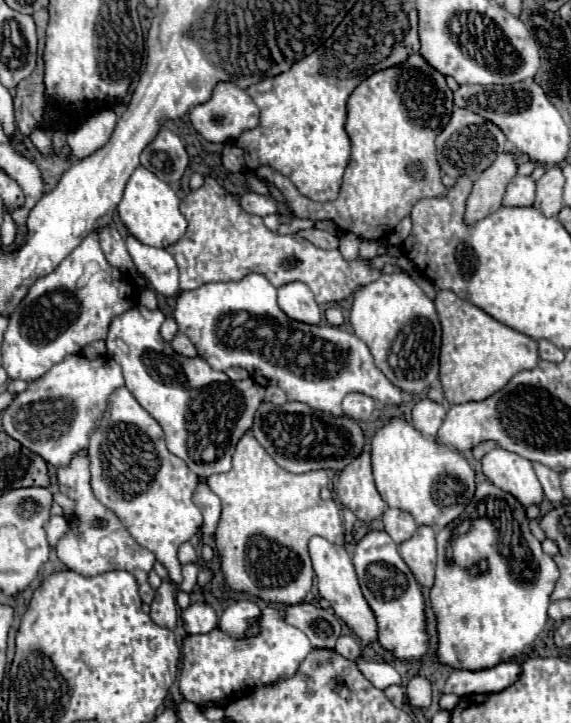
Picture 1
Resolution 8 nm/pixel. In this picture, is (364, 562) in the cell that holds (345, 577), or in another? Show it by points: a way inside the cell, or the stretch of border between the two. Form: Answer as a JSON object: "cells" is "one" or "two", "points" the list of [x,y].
{"cells":"two","points":[[351,550],[352,563],[355,567],[359,586],[367,604],[369,604],[369,608],[371,608],[375,615],[377,623],[376,640]]}

